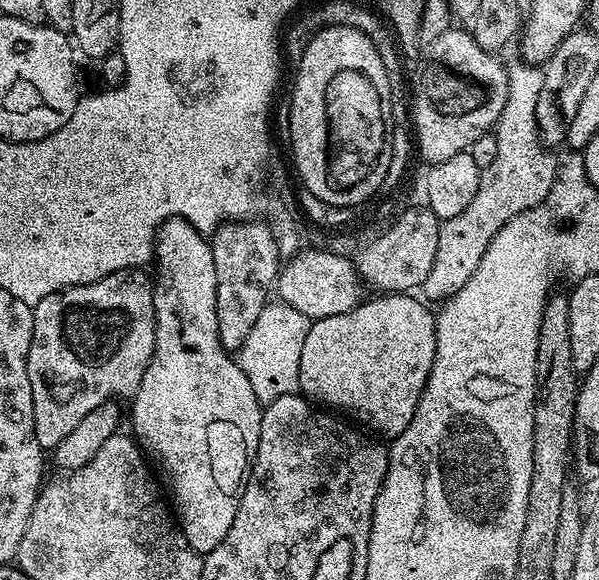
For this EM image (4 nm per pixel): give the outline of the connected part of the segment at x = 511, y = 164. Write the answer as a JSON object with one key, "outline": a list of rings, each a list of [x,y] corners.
{"outline":[[[524,63],[521,66],[516,71],[512,69],[508,72],[508,98],[494,126],[498,151],[490,167],[481,172],[474,200],[470,202],[470,207],[466,207],[466,211],[462,211],[462,215],[454,215],[454,219],[441,224],[434,265],[430,267],[430,275],[426,275],[422,286],[423,296],[429,302],[443,303],[462,291],[462,287],[466,287],[466,279],[478,271],[478,263],[486,253],[490,239],[494,239],[494,235],[498,235],[498,231],[502,231],[502,227],[506,227],[514,215],[541,205],[556,182],[558,161],[541,144],[536,122],[543,75],[533,64]]]}

